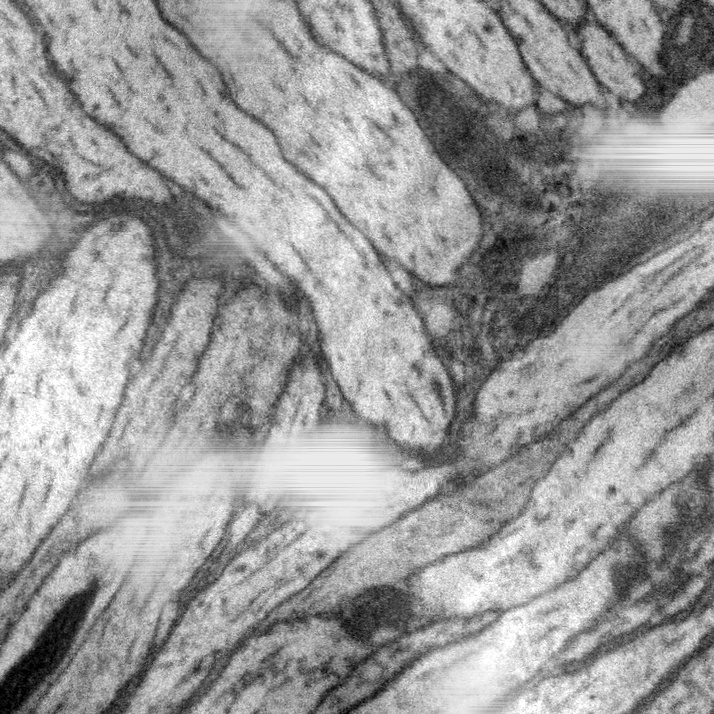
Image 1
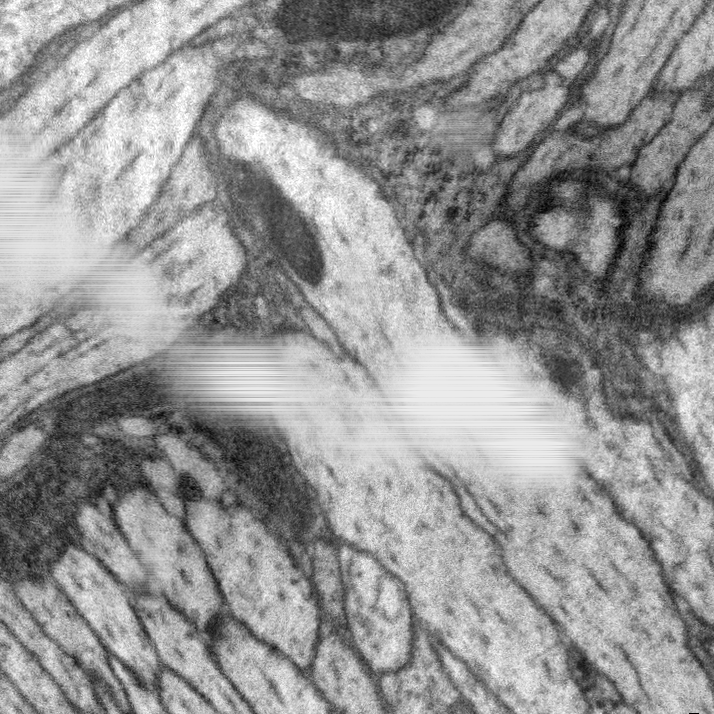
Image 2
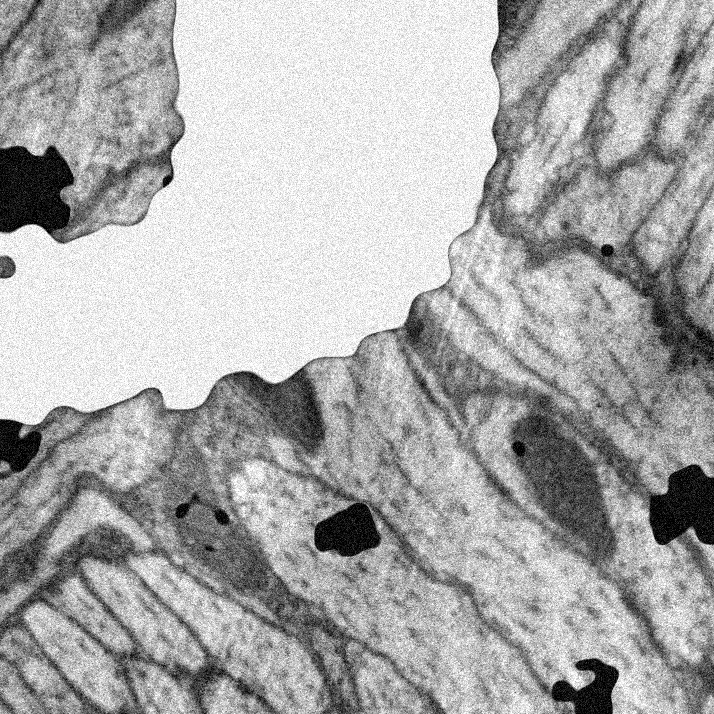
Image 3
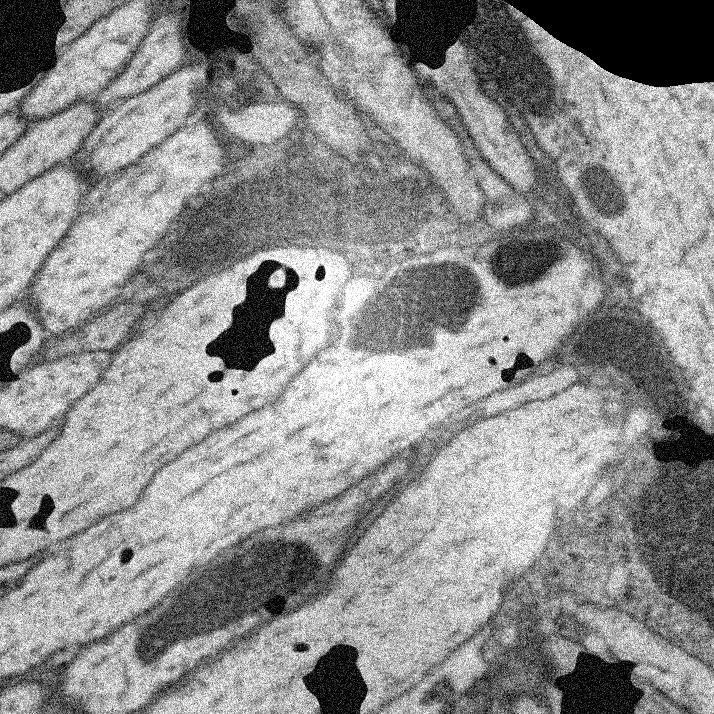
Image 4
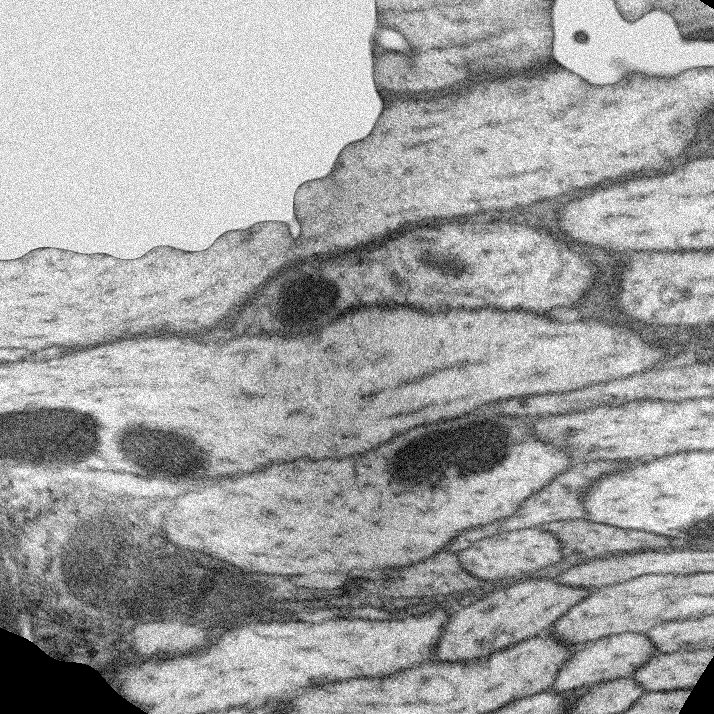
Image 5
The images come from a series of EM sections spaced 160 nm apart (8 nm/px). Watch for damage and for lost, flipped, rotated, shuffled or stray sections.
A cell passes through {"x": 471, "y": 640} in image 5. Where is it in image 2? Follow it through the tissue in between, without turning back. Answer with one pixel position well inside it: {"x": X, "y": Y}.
{"x": 340, "y": 676}

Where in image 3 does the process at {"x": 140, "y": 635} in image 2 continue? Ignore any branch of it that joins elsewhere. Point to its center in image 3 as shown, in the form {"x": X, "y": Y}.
{"x": 98, "y": 675}

